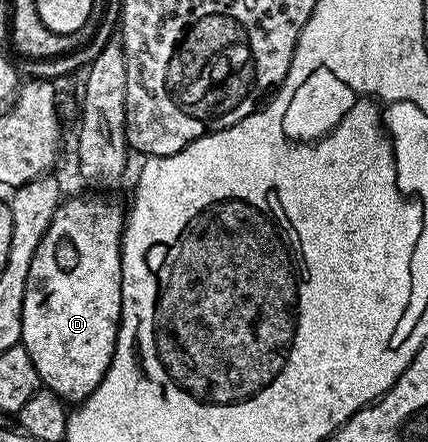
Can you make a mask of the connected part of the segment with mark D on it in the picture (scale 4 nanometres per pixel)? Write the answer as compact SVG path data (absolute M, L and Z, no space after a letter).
M71 198L64 201L57 208L41 244L37 244L37 252L33 256L33 264L29 264L29 280L23 301L23 315L21 316L22 346L33 359L33 368L37 368L39 381L46 389L58 394L67 404L78 404L92 394L101 384L105 372L111 367L111 357L115 351L115 341L119 335L119 319L123 317L123 297L121 296L121 256L123 255L123 227L125 225L124 211L102 202L99 198Z

